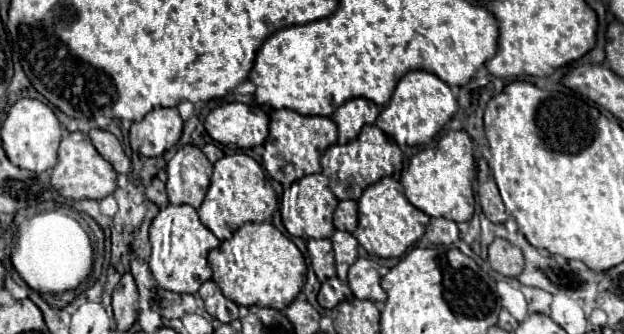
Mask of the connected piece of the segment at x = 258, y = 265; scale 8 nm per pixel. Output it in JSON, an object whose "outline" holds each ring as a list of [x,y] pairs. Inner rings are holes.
{"outline":[[[246,223],[232,239],[212,249],[208,263],[214,271],[212,281],[222,289],[224,297],[246,307],[272,307],[284,311],[306,283],[306,263],[300,249],[282,235],[272,223]]]}

